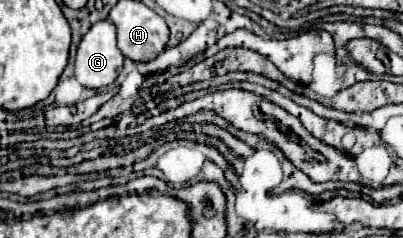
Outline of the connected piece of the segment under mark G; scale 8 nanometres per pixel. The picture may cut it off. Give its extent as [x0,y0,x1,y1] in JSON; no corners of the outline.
[76,20,124,88]

